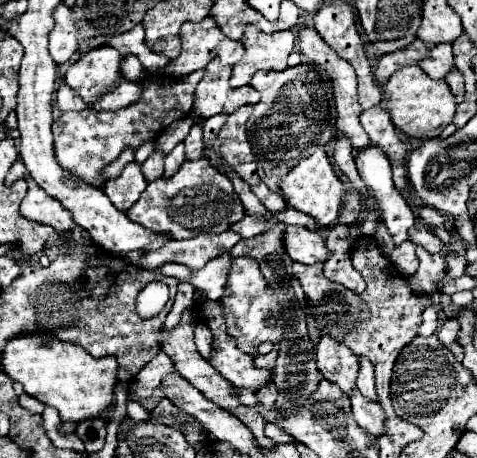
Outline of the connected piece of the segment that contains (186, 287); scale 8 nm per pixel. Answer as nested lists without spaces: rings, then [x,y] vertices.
[[[187,282],[179,284],[179,292],[177,292],[177,298],[175,298],[175,304],[173,304],[173,308],[167,314],[167,320],[163,324],[165,332],[171,332],[179,324],[183,314],[193,306],[193,294],[195,294],[195,290],[193,290],[191,284],[187,284]]]

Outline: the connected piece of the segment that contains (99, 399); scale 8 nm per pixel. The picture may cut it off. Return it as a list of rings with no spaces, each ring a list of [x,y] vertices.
[[[21,334],[5,344],[1,354],[3,370],[23,384],[29,396],[35,396],[43,404],[59,410],[63,422],[83,422],[91,418],[103,418],[113,408],[113,390],[117,384],[117,358],[103,356],[93,358],[77,344],[47,340],[41,334]]]

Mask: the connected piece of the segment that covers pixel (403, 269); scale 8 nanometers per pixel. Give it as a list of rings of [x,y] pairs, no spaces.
[[[407,240],[401,246],[397,246],[391,254],[391,264],[395,264],[395,268],[403,276],[411,276],[419,266],[419,260],[415,256],[415,244],[411,240]]]

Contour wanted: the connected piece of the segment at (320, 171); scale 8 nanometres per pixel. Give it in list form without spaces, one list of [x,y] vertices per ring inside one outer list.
[[[317,148],[309,158],[301,160],[281,182],[279,188],[285,194],[285,200],[291,208],[301,210],[317,220],[319,226],[331,226],[333,220],[337,220],[339,210],[343,206],[345,196],[345,182],[333,172],[333,166],[329,162],[329,156],[325,148]]]

